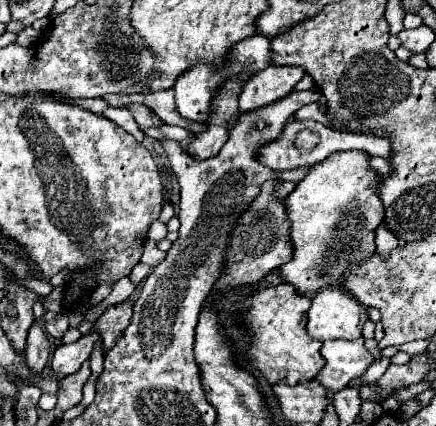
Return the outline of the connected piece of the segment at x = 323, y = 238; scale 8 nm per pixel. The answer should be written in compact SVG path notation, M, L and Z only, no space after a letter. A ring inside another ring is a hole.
M339 151L313 165L295 191L287 195L295 253L279 271L299 293L317 293L323 285L337 283L349 265L357 265L375 251L375 229L385 219L379 183L381 175L369 167L369 153Z

